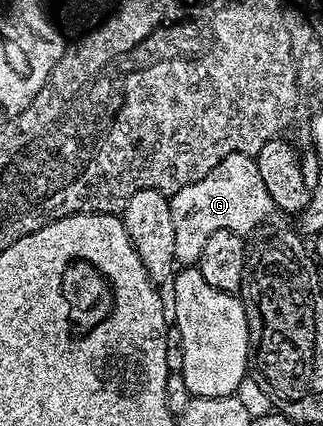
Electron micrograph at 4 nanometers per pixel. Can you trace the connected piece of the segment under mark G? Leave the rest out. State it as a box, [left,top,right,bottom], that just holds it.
[170,152,277,266]

